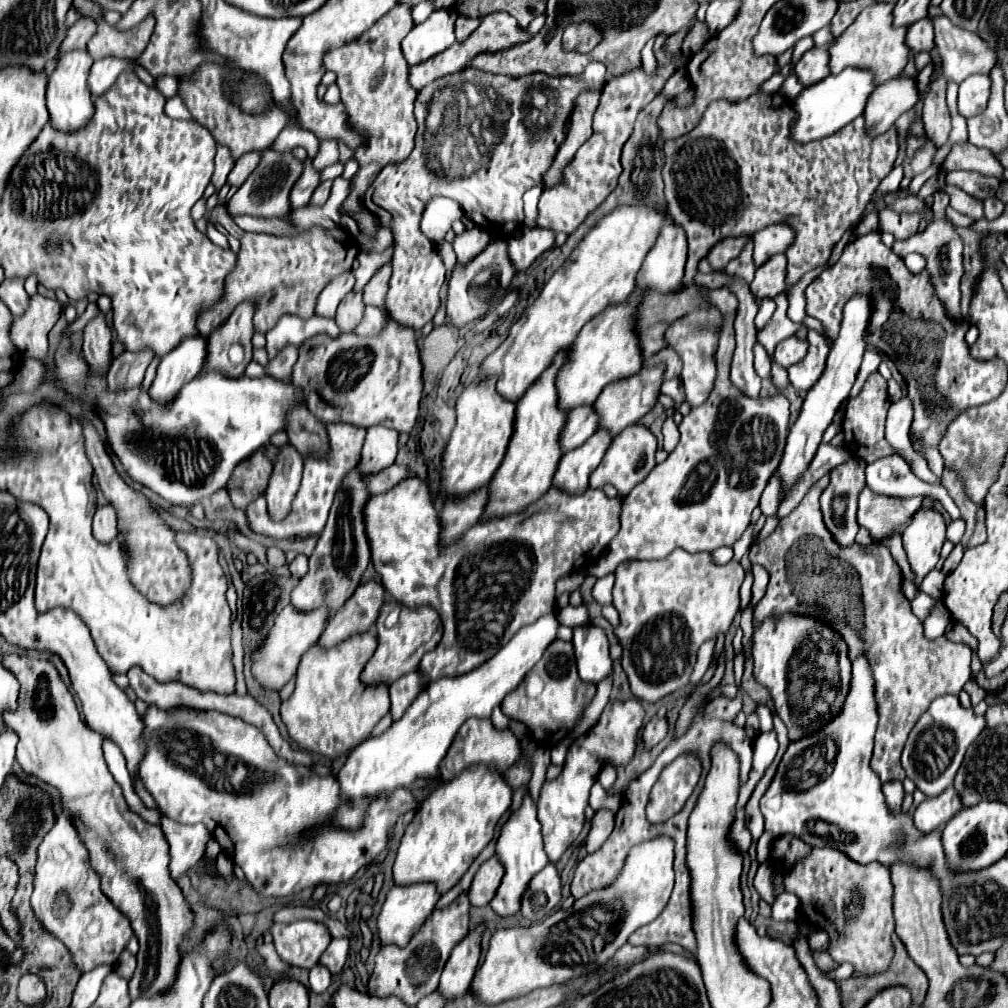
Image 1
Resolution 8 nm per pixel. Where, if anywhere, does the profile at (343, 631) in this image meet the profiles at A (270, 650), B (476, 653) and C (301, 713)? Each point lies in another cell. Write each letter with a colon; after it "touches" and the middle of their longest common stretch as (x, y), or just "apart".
A: touches (324, 629)
B: touches (384, 588)
C: touches (344, 640)

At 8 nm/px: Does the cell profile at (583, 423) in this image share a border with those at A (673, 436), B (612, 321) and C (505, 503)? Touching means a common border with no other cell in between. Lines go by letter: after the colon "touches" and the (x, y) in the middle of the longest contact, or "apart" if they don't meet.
A: apart
B: touches (580, 405)
C: touches (560, 433)

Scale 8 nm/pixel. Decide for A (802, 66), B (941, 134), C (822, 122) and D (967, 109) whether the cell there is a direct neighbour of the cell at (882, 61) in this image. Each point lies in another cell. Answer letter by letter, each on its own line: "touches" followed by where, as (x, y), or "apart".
A: touches (829, 60)
B: apart
C: touches (859, 67)
D: apart

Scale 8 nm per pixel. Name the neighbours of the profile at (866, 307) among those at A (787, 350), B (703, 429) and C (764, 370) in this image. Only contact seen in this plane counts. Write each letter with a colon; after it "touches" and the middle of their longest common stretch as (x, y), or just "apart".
A: apart
B: touches (784, 448)
C: apart

